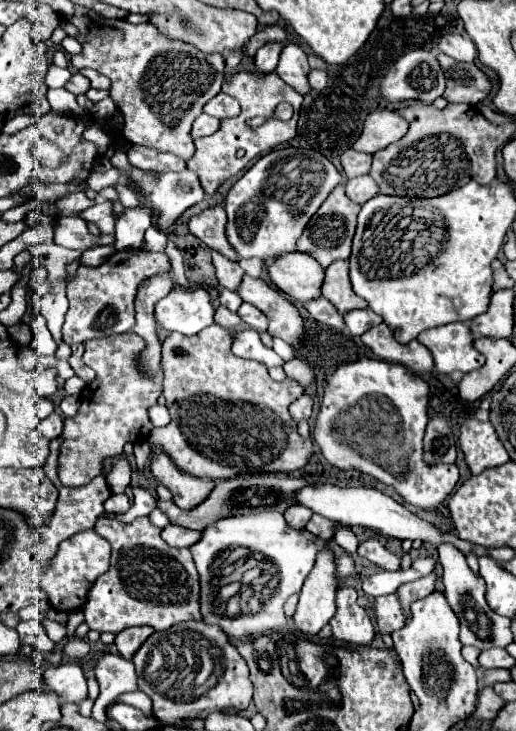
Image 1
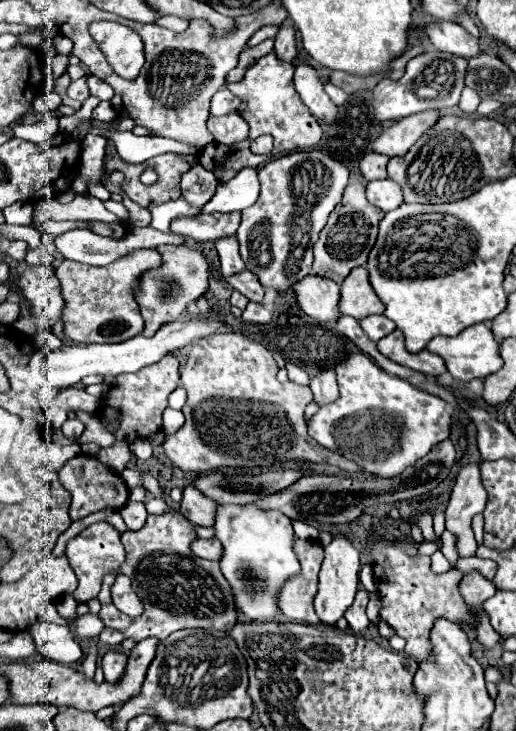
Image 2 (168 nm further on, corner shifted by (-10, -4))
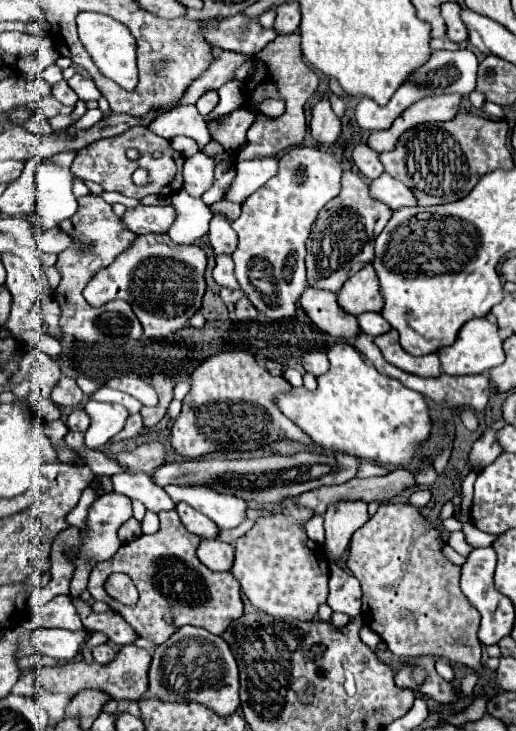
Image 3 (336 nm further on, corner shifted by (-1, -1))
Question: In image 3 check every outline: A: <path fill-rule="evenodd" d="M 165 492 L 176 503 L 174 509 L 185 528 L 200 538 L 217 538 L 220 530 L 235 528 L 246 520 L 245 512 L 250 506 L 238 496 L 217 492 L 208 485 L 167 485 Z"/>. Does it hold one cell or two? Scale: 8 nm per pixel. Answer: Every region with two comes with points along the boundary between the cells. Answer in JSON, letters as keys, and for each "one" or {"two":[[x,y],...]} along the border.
{"A":{"two":[[176,503],[182,499],[195,510],[206,515],[220,529]]}}

